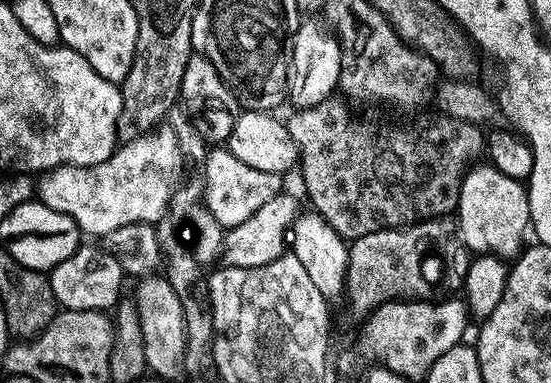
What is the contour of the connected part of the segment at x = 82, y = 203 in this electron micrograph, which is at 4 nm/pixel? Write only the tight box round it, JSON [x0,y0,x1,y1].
[35,127,182,239]

